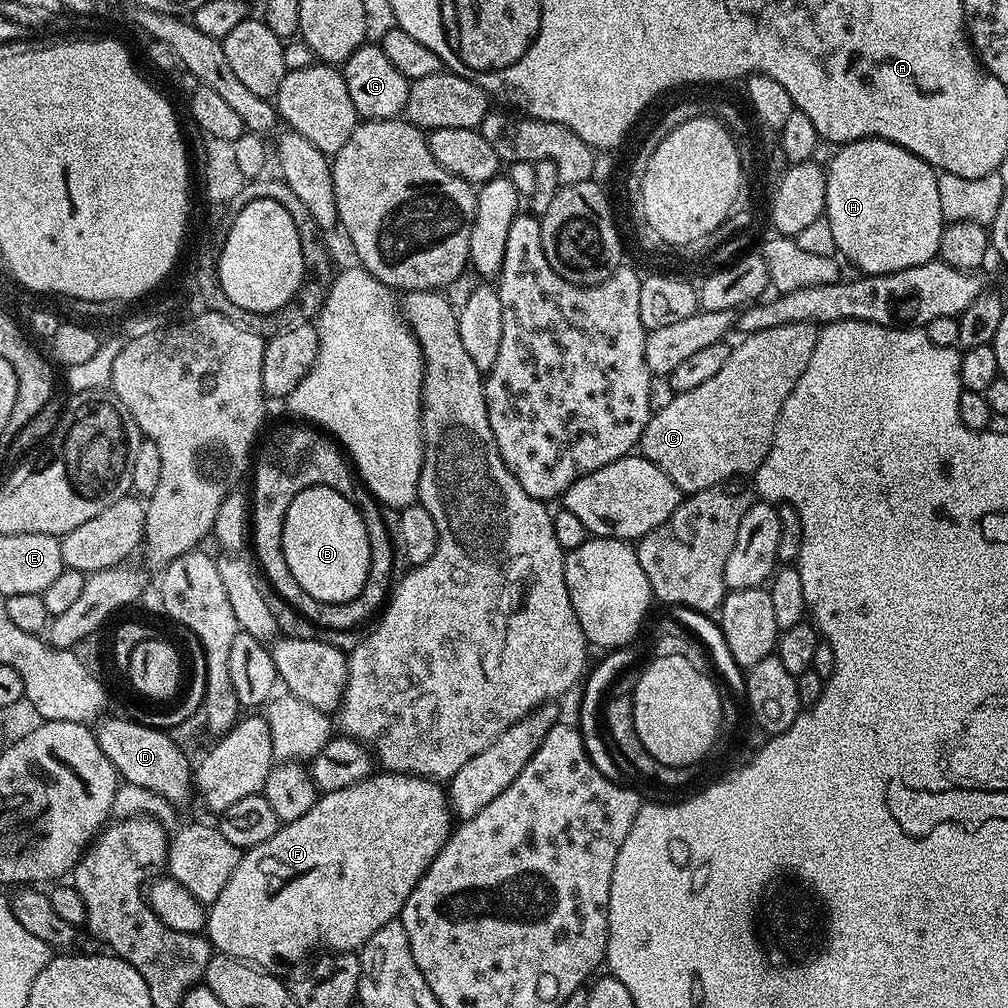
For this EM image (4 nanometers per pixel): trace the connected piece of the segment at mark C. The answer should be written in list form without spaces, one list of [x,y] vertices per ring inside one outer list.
[[[812,322],[783,324],[770,330],[747,333],[743,337],[744,341],[732,348],[726,366],[722,366],[714,378],[702,382],[702,386],[694,386],[694,390],[675,393],[669,404],[661,408],[659,405],[653,411],[640,439],[639,451],[658,465],[684,494],[706,490],[733,478],[744,478],[747,472],[748,475],[755,473],[756,468],[762,466],[772,445],[778,414],[782,414],[782,406],[786,398],[790,398],[790,390],[794,390],[798,378],[802,378],[802,370],[806,370],[810,363],[817,335],[817,325]]]

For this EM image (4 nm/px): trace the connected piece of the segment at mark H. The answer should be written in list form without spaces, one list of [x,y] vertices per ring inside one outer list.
[[[855,140],[839,145],[831,153],[826,171],[826,219],[834,233],[837,253],[854,264],[857,273],[890,274],[910,270],[910,266],[922,266],[939,257],[946,221],[938,198],[937,169],[889,140]]]

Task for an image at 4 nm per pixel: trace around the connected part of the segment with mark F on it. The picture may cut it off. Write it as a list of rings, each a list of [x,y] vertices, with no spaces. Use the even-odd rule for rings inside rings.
[[[380,770],[354,786],[317,795],[314,806],[310,806],[310,810],[306,810],[302,818],[294,818],[294,822],[279,828],[274,838],[266,838],[266,842],[247,849],[241,855],[234,874],[230,874],[230,882],[226,882],[222,894],[218,894],[216,901],[207,909],[206,939],[217,953],[246,960],[249,964],[255,964],[257,968],[265,970],[276,970],[279,964],[296,964],[311,948],[316,948],[319,944],[325,944],[333,953],[356,952],[364,947],[370,934],[374,934],[374,930],[382,930],[386,922],[399,917],[406,898],[410,898],[410,894],[424,877],[424,871],[432,865],[434,858],[440,854],[444,843],[452,835],[454,831],[452,820],[454,821],[454,813],[449,807],[445,789],[437,781],[427,780],[421,776],[407,776]]]

